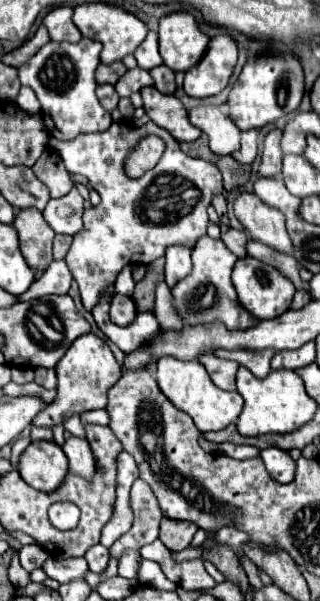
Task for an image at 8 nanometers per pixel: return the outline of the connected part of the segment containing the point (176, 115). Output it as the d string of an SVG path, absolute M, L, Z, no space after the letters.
M146 86L140 90L144 100L146 116L168 130L178 142L194 142L200 138L200 130L190 124L188 112L182 102L172 94L162 94L154 86Z

